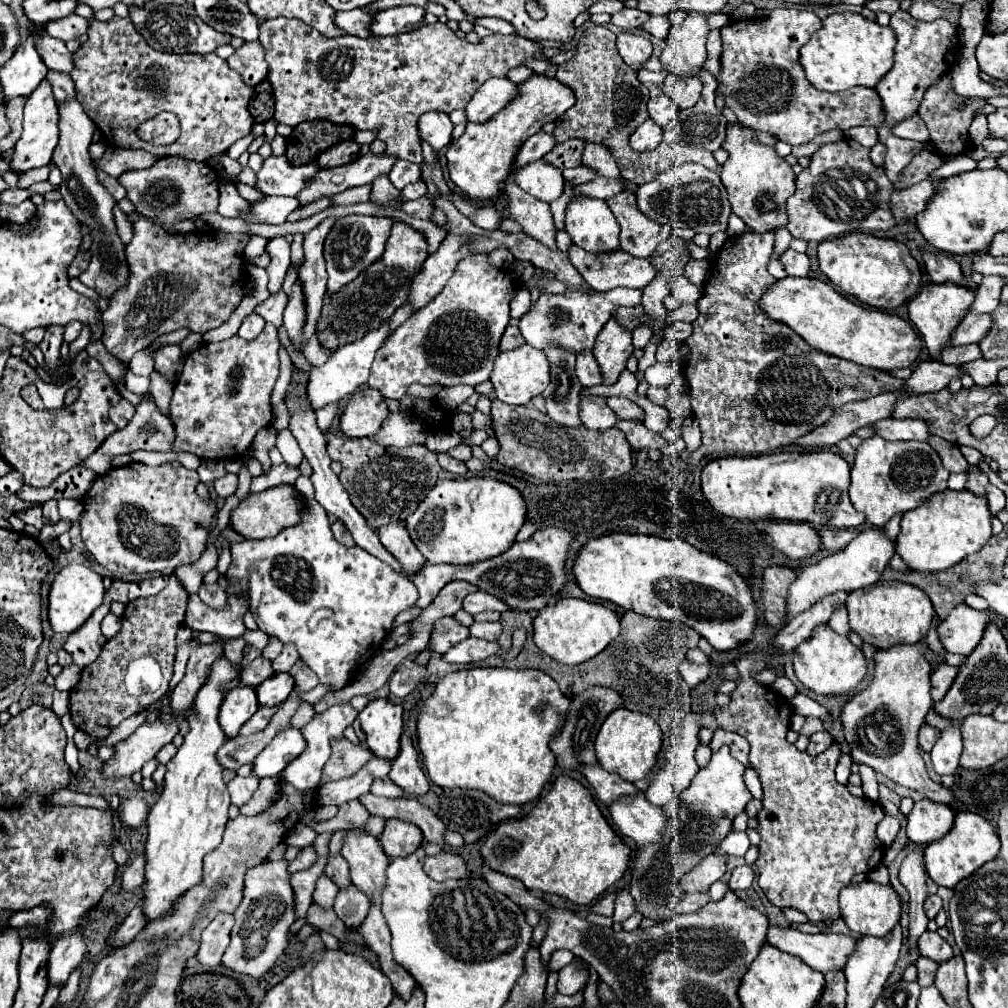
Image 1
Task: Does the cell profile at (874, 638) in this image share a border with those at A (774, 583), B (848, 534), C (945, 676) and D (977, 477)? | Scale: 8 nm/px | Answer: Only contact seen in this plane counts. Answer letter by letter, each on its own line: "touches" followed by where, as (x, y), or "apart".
A: apart
B: apart
C: apart
D: apart

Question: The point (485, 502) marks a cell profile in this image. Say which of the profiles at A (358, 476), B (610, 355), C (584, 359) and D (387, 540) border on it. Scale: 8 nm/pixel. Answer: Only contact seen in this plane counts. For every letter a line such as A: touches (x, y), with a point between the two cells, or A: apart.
A: touches (422, 500)
B: apart
C: apart
D: touches (413, 542)

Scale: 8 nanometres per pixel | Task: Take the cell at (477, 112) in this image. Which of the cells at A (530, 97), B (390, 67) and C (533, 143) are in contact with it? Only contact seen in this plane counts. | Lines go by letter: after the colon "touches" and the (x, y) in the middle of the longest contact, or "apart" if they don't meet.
A: touches (497, 111)
B: touches (481, 86)
C: apart

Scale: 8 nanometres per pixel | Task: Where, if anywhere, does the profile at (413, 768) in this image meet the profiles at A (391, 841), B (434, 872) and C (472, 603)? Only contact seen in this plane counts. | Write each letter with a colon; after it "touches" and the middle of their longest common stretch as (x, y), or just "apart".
A: apart
B: apart
C: apart

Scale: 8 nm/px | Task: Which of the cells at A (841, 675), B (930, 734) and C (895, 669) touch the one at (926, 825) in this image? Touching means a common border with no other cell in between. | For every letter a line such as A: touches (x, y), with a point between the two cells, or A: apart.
A: apart
B: apart
C: touches (935, 801)

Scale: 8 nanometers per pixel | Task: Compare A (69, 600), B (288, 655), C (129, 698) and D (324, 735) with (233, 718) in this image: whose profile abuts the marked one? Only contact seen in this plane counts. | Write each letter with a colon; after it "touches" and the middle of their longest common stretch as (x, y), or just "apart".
A: apart
B: apart
C: apart
D: apart

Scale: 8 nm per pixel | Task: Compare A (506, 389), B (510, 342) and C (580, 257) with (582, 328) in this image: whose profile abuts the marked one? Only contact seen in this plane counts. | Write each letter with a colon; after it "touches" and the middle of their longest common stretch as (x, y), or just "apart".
A: touches (532, 346)
B: touches (521, 334)
C: touches (617, 287)

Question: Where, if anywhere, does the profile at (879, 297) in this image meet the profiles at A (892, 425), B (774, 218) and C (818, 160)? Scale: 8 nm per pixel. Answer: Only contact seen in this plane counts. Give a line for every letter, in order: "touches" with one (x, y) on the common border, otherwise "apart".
A: apart
B: apart
C: touches (847, 234)

